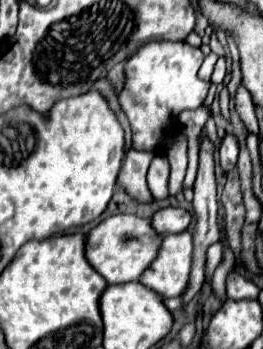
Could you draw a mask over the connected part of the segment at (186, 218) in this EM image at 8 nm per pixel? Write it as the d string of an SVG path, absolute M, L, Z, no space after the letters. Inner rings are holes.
M163 208L153 218L151 224L159 234L179 234L185 232L193 222L193 214L185 208Z

